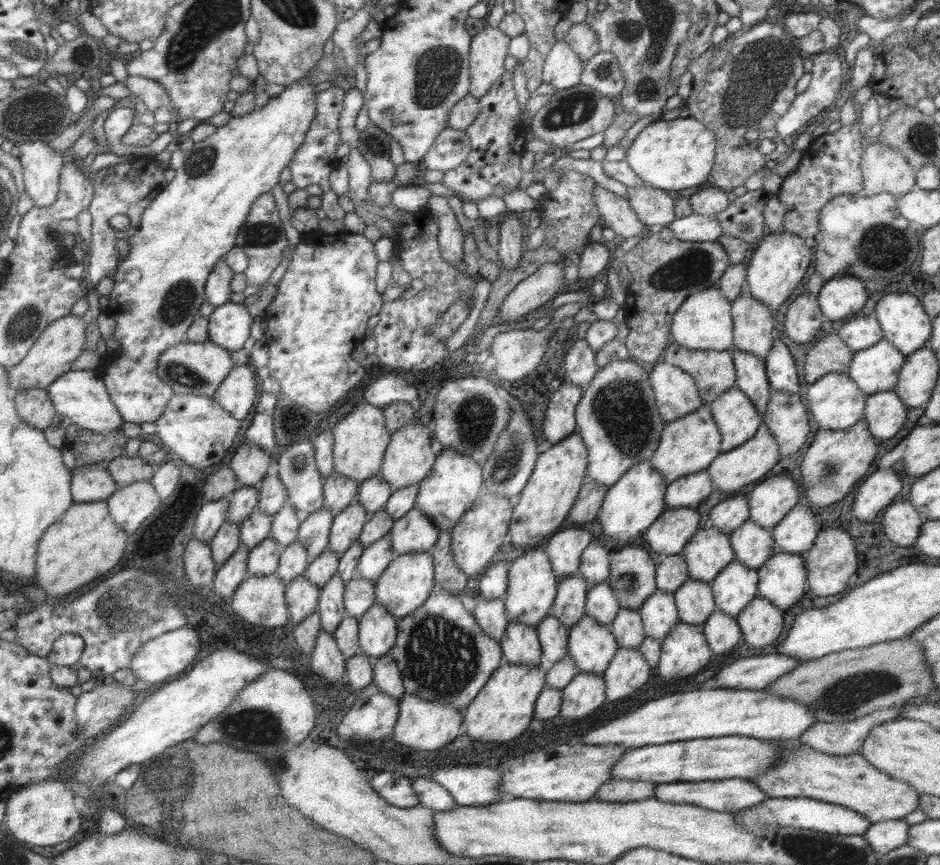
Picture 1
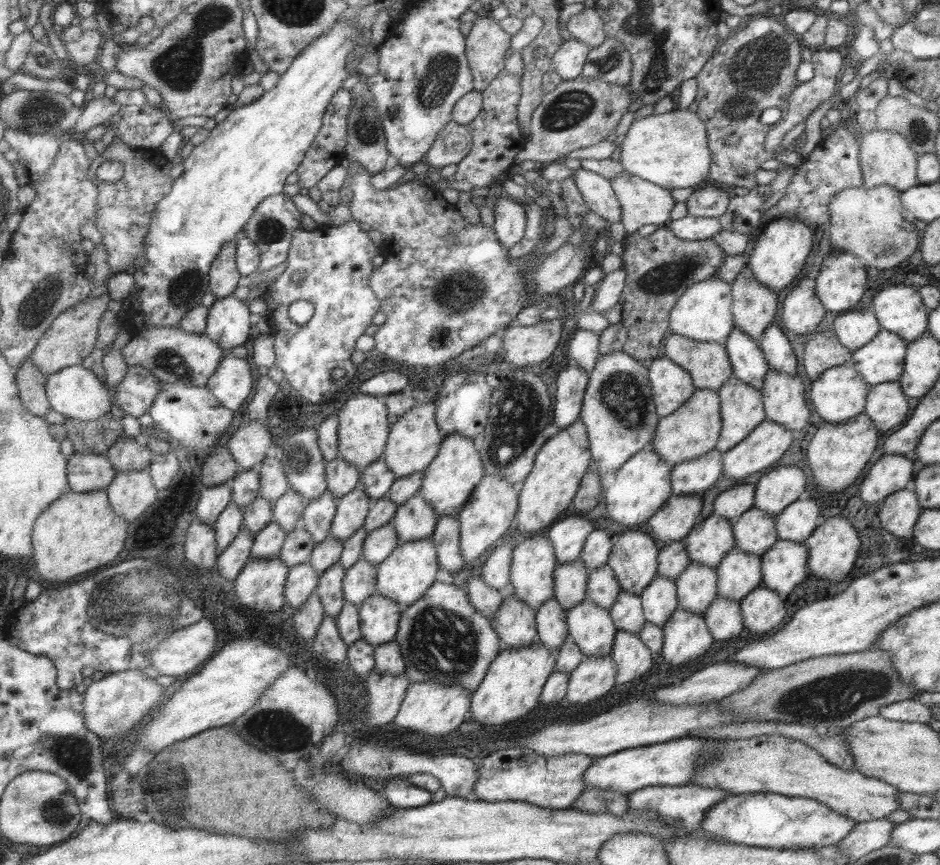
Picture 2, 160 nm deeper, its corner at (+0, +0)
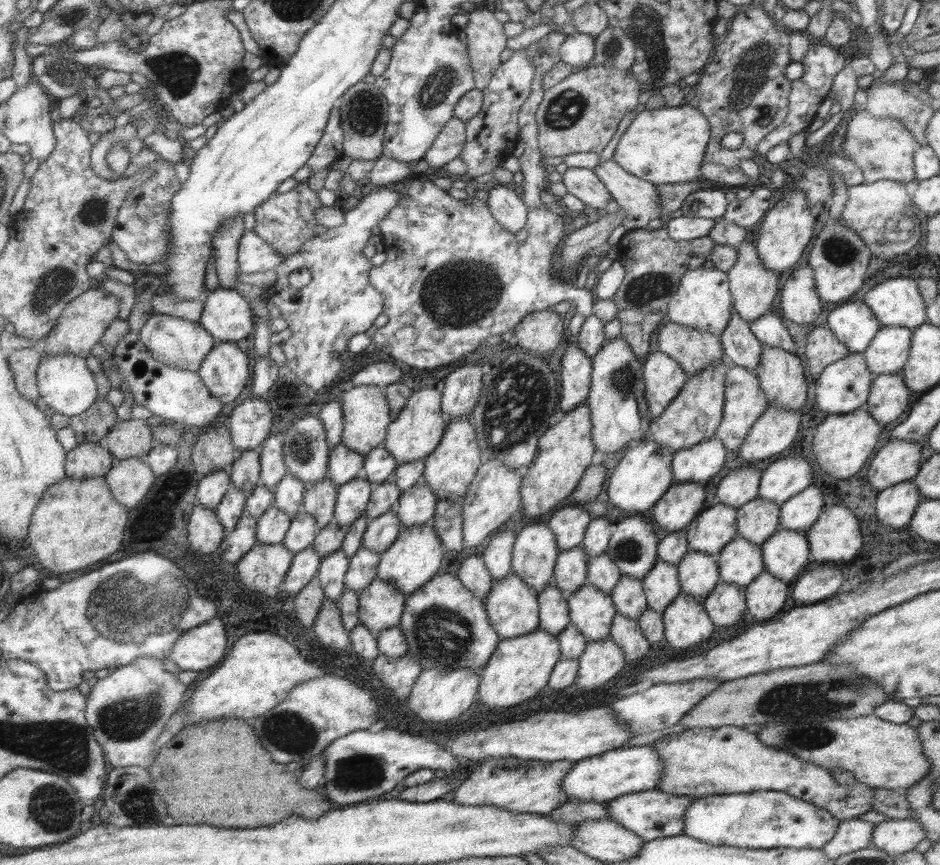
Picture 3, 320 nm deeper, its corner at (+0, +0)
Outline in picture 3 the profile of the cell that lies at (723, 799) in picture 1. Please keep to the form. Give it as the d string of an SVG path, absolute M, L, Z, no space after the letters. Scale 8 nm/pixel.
M649 789L618 796L606 804L606 814L612 821L620 824L625 830L633 832L641 841L665 838L682 833L682 814L693 800L688 796L665 794L660 790Z

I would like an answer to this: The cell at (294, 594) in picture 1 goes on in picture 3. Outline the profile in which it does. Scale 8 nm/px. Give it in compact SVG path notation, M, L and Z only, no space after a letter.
M312 544L292 555L289 570L282 580L283 590L291 594L299 592L311 578L316 576L320 560L321 557Z

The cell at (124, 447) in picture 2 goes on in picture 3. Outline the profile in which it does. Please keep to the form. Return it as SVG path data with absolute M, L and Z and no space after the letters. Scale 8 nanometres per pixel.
M145 419L115 421L106 437L106 450L119 460L143 458L151 450L153 440Z

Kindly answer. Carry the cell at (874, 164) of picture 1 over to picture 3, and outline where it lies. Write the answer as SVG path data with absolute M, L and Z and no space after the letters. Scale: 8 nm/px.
M855 107L847 115L845 136L840 144L845 158L857 165L867 184L875 180L895 180L905 184L915 179L912 156L917 146L918 142L901 121L871 116L863 107Z

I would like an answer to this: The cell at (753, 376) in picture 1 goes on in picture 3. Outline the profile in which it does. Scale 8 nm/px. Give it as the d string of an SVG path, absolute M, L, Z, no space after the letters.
M735 309L730 310L729 320L719 339L723 356L730 364L754 372L763 344L751 334L748 322L743 320Z

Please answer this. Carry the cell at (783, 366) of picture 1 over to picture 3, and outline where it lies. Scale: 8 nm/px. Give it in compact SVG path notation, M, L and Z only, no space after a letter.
M769 310L759 318L752 320L748 325L751 334L760 340L761 344L781 348L781 350L793 354L795 344L793 344L791 336L787 334L785 322L783 318Z

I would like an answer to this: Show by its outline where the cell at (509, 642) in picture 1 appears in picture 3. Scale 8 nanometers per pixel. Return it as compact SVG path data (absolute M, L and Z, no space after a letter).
M513 572L494 580L482 603L490 625L495 629L500 639L521 636L539 627L538 594Z

